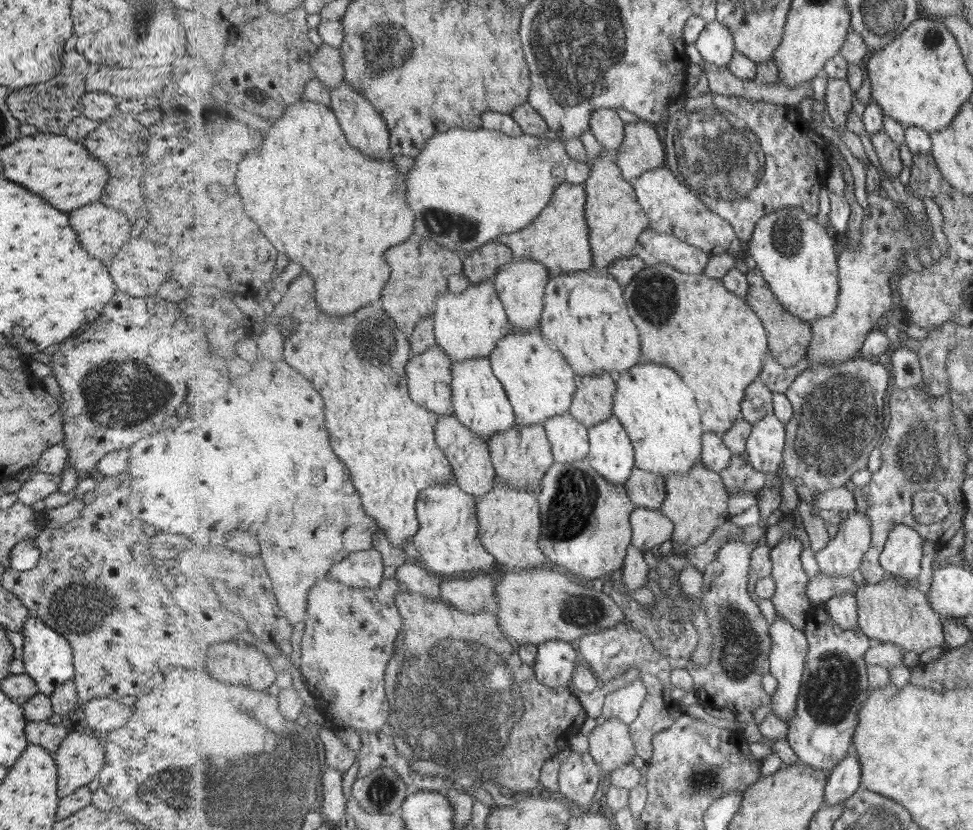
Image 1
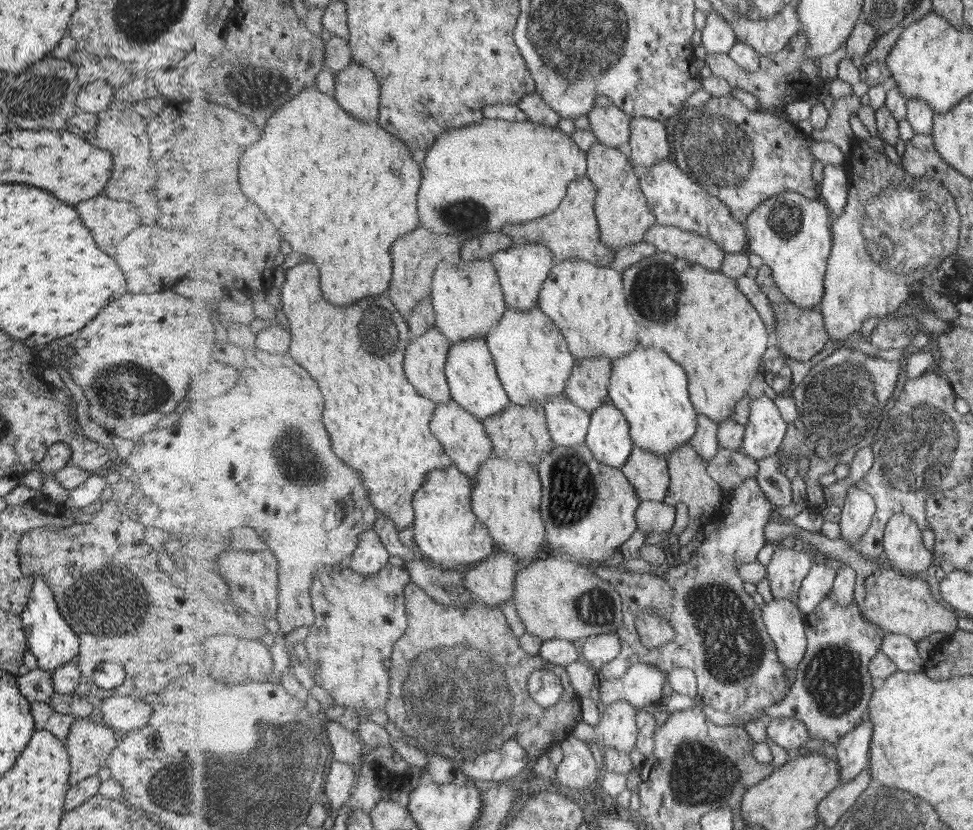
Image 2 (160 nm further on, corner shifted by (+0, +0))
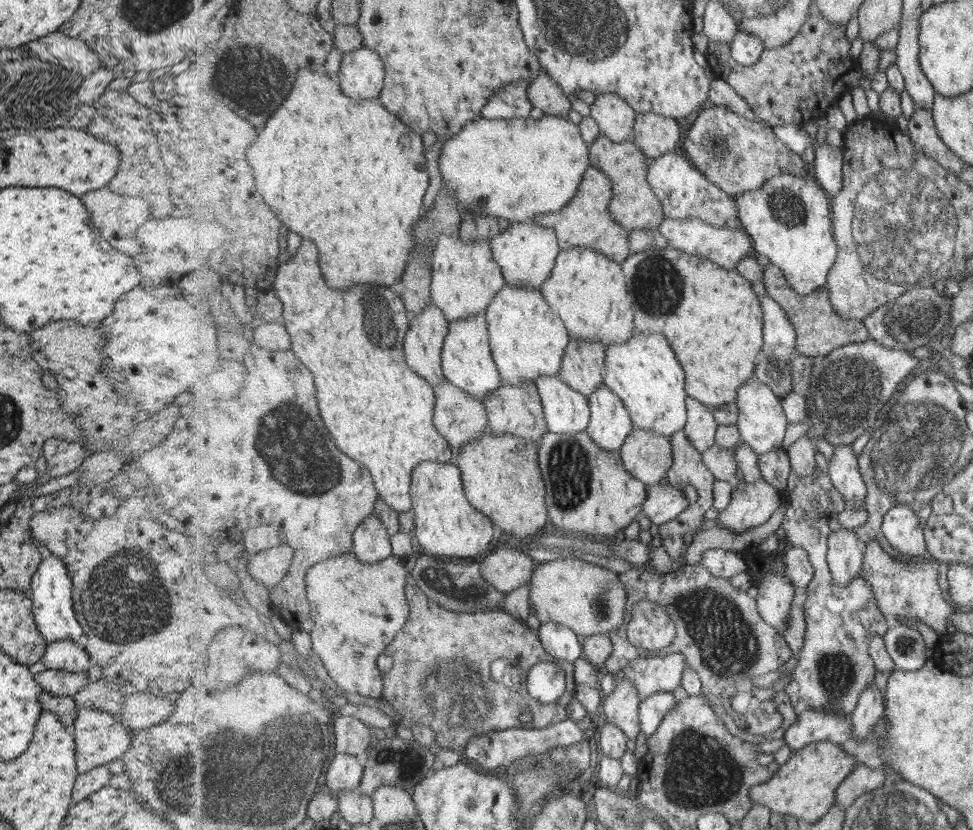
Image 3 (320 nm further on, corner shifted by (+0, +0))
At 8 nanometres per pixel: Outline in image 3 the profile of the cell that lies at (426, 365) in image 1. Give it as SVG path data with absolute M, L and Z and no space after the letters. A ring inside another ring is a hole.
M431 300L419 316L411 319L404 338L404 351L409 366L434 387L447 379L442 367L442 350L449 324L444 310Z

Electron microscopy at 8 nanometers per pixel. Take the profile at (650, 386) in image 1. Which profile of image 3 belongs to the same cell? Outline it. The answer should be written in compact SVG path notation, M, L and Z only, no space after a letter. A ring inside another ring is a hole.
M637 330L629 340L613 343L613 346L609 346L607 349L604 383L624 400L626 407L632 414L634 428L653 430L653 432L669 438L681 430L686 430L688 421L686 400L689 396L686 390L686 372L684 366L679 364L667 338L663 334L657 334L657 332L639 332Z

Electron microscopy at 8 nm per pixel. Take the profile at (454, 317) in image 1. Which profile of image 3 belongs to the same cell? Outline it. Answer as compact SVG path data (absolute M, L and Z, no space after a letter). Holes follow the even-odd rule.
M442 234L438 238L438 245L432 256L432 300L444 310L448 321L470 317L479 313L485 313L491 301L497 297L506 286L506 280L501 265L497 262L492 251L492 243L489 239L478 241L466 241L460 235Z

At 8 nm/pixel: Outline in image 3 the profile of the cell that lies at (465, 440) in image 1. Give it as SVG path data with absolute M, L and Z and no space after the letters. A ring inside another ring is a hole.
M445 379L444 383L434 387L436 391L436 409L434 410L434 421L439 434L445 434L448 438L455 455L470 442L477 441L485 435L487 429L490 428L490 420L488 417L488 408L484 402L476 399L469 391L463 390L449 379Z

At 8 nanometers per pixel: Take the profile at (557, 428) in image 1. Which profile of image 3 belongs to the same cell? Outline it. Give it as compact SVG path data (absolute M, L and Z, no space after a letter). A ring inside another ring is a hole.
M560 375L536 380L550 432L575 434L588 430L592 411L584 394L569 386Z

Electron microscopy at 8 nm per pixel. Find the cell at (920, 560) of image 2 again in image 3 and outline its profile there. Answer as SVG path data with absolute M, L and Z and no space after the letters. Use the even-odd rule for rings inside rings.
M896 506L885 513L883 536L898 552L918 558L928 550L924 526L917 511L909 506Z

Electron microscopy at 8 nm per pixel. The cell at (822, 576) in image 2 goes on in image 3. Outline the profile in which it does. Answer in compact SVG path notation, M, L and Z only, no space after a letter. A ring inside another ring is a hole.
M799 590L793 598L792 607L788 616L789 628L782 631L785 643L792 649L794 662L801 656L801 650L805 644L806 638L806 618L804 606L808 597L808 592Z

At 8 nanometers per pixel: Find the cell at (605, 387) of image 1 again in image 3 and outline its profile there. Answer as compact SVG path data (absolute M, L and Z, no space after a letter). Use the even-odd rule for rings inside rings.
M570 339L563 357L560 377L588 398L604 383L607 352L604 342Z

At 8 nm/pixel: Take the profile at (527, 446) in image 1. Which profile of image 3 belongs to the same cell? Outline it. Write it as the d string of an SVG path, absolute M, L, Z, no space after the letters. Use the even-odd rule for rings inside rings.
M503 381L497 390L492 390L487 395L486 400L484 403L488 408L489 424L493 434L509 434L511 432L511 434L535 441L543 438L549 432L542 398L535 381L523 381L518 385Z

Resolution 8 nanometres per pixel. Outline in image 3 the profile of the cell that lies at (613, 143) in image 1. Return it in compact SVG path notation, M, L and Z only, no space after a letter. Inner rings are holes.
M618 94L596 96L591 115L599 123L601 132L615 142L633 140L636 110Z

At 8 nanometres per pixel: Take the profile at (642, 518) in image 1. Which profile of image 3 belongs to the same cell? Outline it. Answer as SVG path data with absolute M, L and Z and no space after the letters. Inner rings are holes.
M657 483L647 486L647 489L648 497L644 502L643 514L651 523L659 525L675 520L690 505L683 490L672 484L663 486Z

